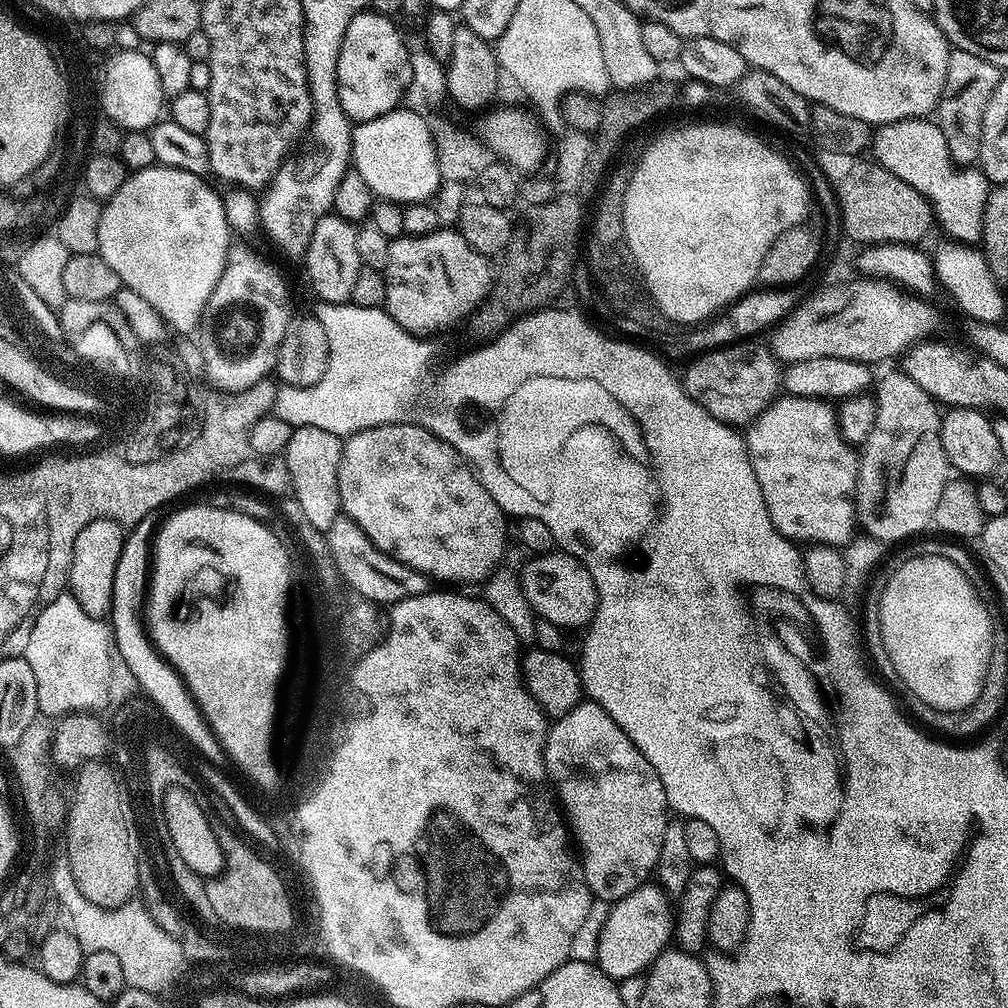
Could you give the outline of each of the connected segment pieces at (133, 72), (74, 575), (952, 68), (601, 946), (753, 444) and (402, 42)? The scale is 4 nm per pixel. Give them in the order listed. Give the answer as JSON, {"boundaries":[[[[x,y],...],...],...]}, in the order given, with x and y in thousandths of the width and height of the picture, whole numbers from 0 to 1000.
{"boundaries":[[[[115,50],[106,57],[106,60],[107,64],[103,67],[103,75],[101,74],[105,112],[111,112],[112,121],[120,129],[142,131],[150,128],[151,124],[160,118],[165,107],[161,81],[157,81],[157,73],[153,69],[150,55],[143,50],[134,52]]],[[[100,514],[89,518],[89,522],[85,522],[73,537],[73,554],[67,570],[67,583],[77,601],[81,601],[81,605],[85,605],[89,613],[103,615],[111,610],[113,573],[117,565],[117,554],[121,554],[124,535],[124,521],[116,516]]],[[[944,48],[942,62],[938,65],[938,81],[927,118],[935,133],[938,133],[938,145],[942,145],[945,159],[953,165],[967,164],[972,158],[974,117],[978,113],[978,101],[982,101],[982,93],[986,93],[993,74],[993,68],[978,62],[978,58],[970,58],[970,54],[962,54],[953,48]]],[[[640,875],[633,878],[625,887],[621,887],[621,891],[610,894],[604,900],[601,919],[597,919],[597,927],[593,931],[589,955],[606,972],[618,974],[626,968],[642,965],[668,933],[668,896],[653,876]]],[[[775,392],[756,412],[754,412],[754,414],[741,422],[740,439],[742,441],[742,453],[746,459],[746,465],[752,474],[752,482],[756,482],[756,494],[760,498],[760,506],[764,506],[764,514],[768,518],[768,522],[779,532],[779,534],[781,534],[781,536],[787,538],[804,536],[802,538],[811,538],[813,541],[826,542],[837,542],[845,536],[847,532],[845,524],[848,525],[850,523],[849,504],[846,492],[849,484],[851,452],[846,446],[846,443],[838,439],[832,433],[832,429],[829,426],[829,410],[824,400],[816,397],[796,395],[795,393]]],[[[362,10],[356,12],[353,17],[347,22],[347,26],[343,26],[343,38],[339,38],[339,50],[335,54],[335,97],[339,101],[339,109],[343,109],[345,118],[350,121],[360,121],[363,119],[370,119],[375,117],[379,113],[384,111],[390,111],[391,108],[398,106],[399,100],[397,99],[401,95],[401,90],[404,87],[408,88],[410,86],[409,82],[409,66],[407,65],[407,58],[405,57],[405,46],[402,37],[397,36],[397,32],[393,29],[394,21],[387,16],[381,16],[378,12],[371,12],[368,10]]]]}

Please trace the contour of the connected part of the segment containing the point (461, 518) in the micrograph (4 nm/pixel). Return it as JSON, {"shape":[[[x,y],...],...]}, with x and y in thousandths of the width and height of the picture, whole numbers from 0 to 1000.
{"shape":[[[380,421],[379,423],[364,425],[344,434],[340,438],[337,457],[335,458],[335,490],[337,491],[340,511],[348,514],[363,530],[363,534],[367,534],[367,538],[371,538],[371,542],[375,542],[375,546],[379,546],[384,552],[391,553],[395,558],[399,558],[411,565],[420,567],[430,576],[475,575],[475,577],[480,577],[493,563],[497,563],[499,556],[496,555],[500,552],[500,539],[503,538],[504,532],[506,536],[506,520],[499,506],[494,502],[494,498],[490,498],[490,494],[486,494],[486,490],[482,490],[482,482],[478,482],[478,478],[472,473],[471,467],[460,453],[454,451],[450,442],[438,438],[438,435],[427,431],[427,427],[423,427],[419,423]]]}

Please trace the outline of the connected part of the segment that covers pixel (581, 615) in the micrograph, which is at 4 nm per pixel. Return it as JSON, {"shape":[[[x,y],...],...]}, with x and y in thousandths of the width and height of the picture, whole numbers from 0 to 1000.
{"shape":[[[555,546],[543,548],[540,552],[529,551],[525,556],[528,557],[521,562],[520,567],[515,568],[515,573],[531,610],[542,617],[550,617],[550,621],[557,625],[582,624],[593,598],[591,578],[583,563]]]}

